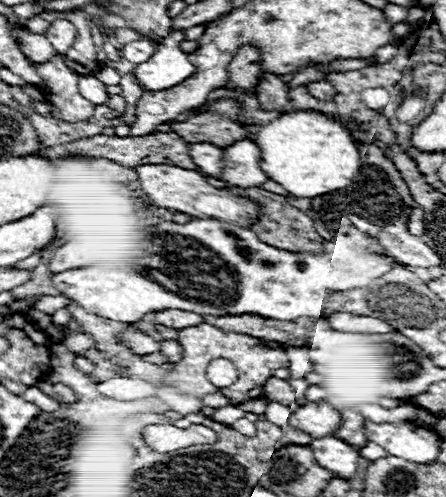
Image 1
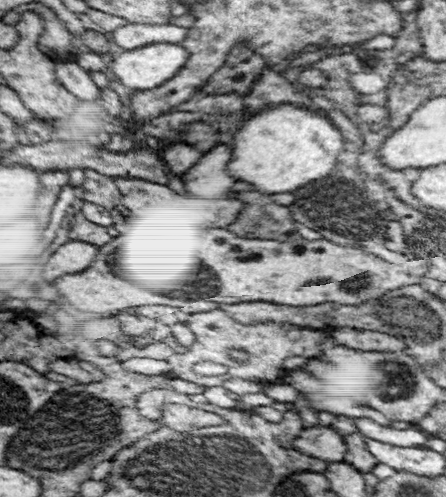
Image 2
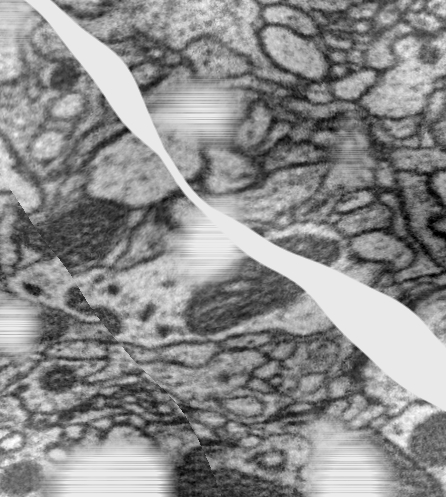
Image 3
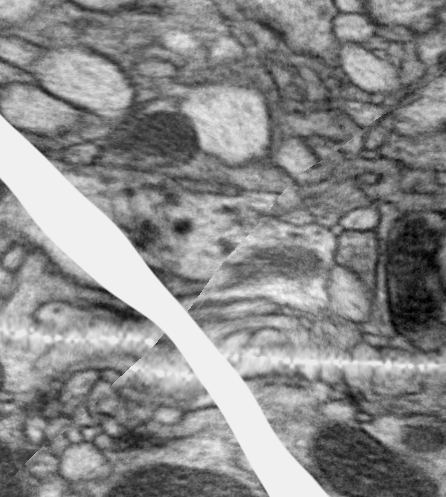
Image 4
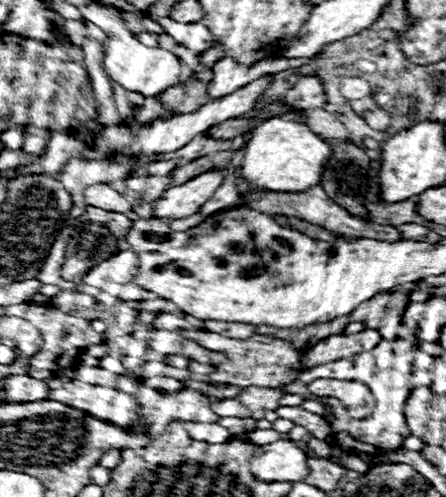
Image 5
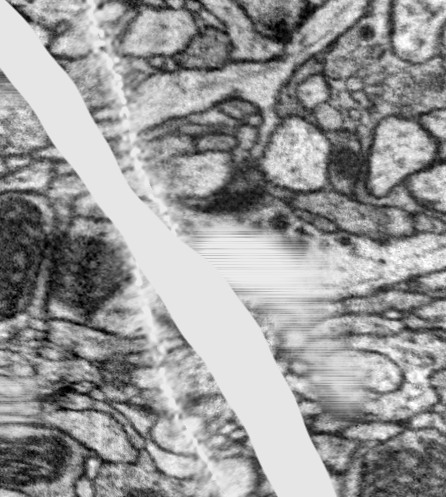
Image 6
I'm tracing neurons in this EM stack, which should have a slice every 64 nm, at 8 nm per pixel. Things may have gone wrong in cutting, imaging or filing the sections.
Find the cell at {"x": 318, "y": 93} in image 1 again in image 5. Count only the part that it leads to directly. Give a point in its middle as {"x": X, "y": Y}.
{"x": 307, "y": 94}

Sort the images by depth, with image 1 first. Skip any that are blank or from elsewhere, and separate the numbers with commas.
1, 2, 3, 4, 5, 6

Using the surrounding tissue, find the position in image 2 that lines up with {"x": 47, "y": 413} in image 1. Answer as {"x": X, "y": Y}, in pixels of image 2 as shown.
{"x": 70, "y": 387}

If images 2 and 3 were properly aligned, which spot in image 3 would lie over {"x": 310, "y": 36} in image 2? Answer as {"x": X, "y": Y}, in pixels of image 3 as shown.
{"x": 149, "y": 26}

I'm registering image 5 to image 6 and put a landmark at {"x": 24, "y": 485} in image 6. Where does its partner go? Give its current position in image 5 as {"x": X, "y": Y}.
{"x": 31, "y": 470}

